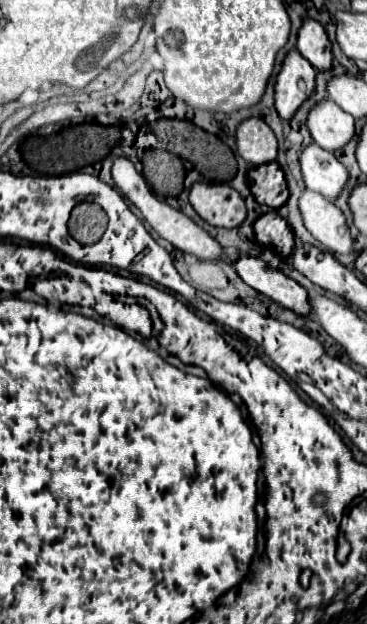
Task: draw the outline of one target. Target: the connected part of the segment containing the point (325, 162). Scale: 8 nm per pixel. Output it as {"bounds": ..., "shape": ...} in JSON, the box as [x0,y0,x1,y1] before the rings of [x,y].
{"bounds":[299,143,349,199],"shape":[[[309,143],[303,147],[299,163],[305,187],[321,193],[327,199],[337,197],[349,177],[347,169],[335,159],[335,155],[321,149],[317,143]]]}

